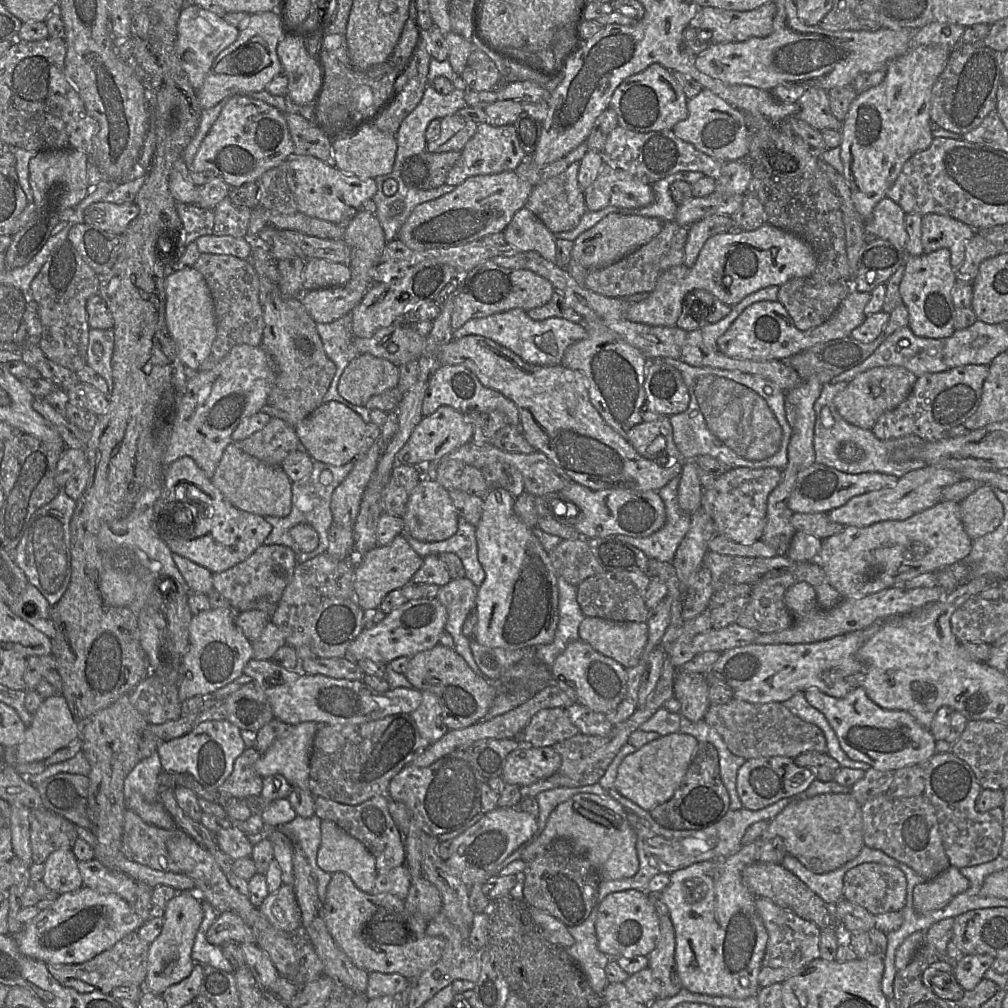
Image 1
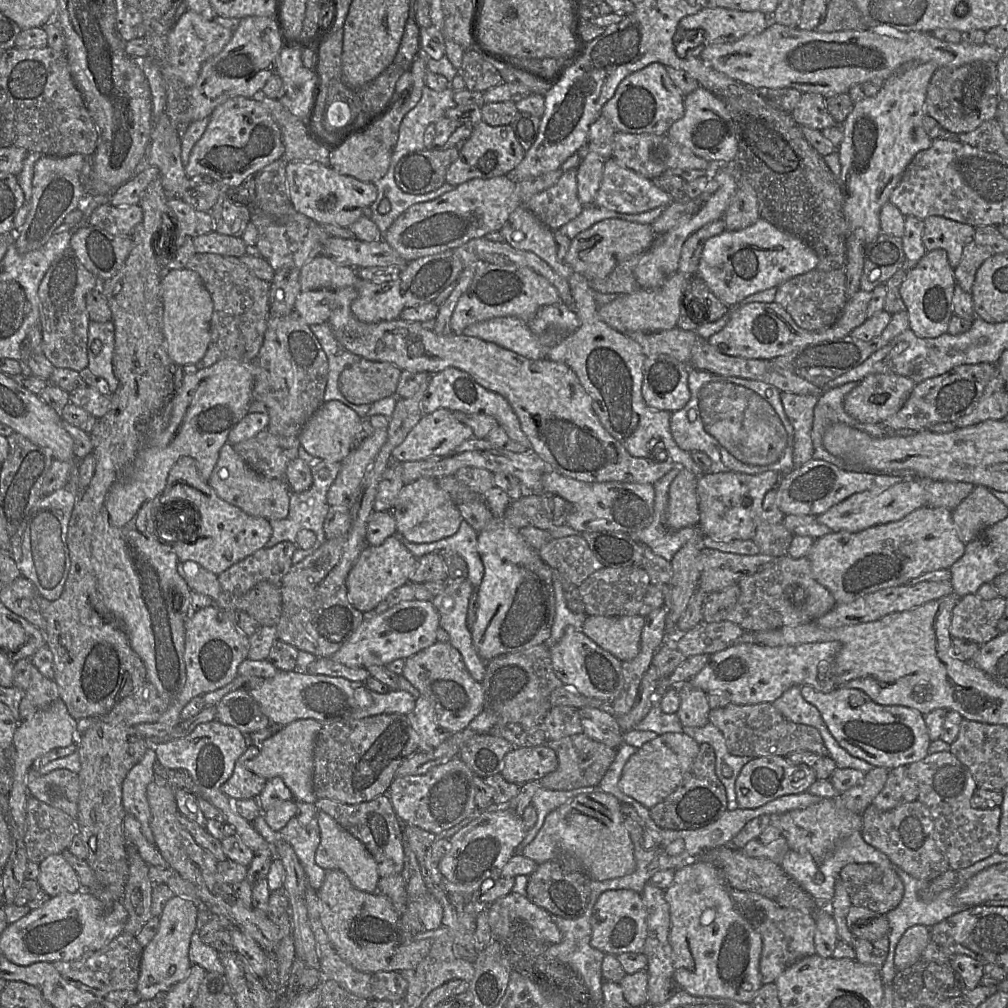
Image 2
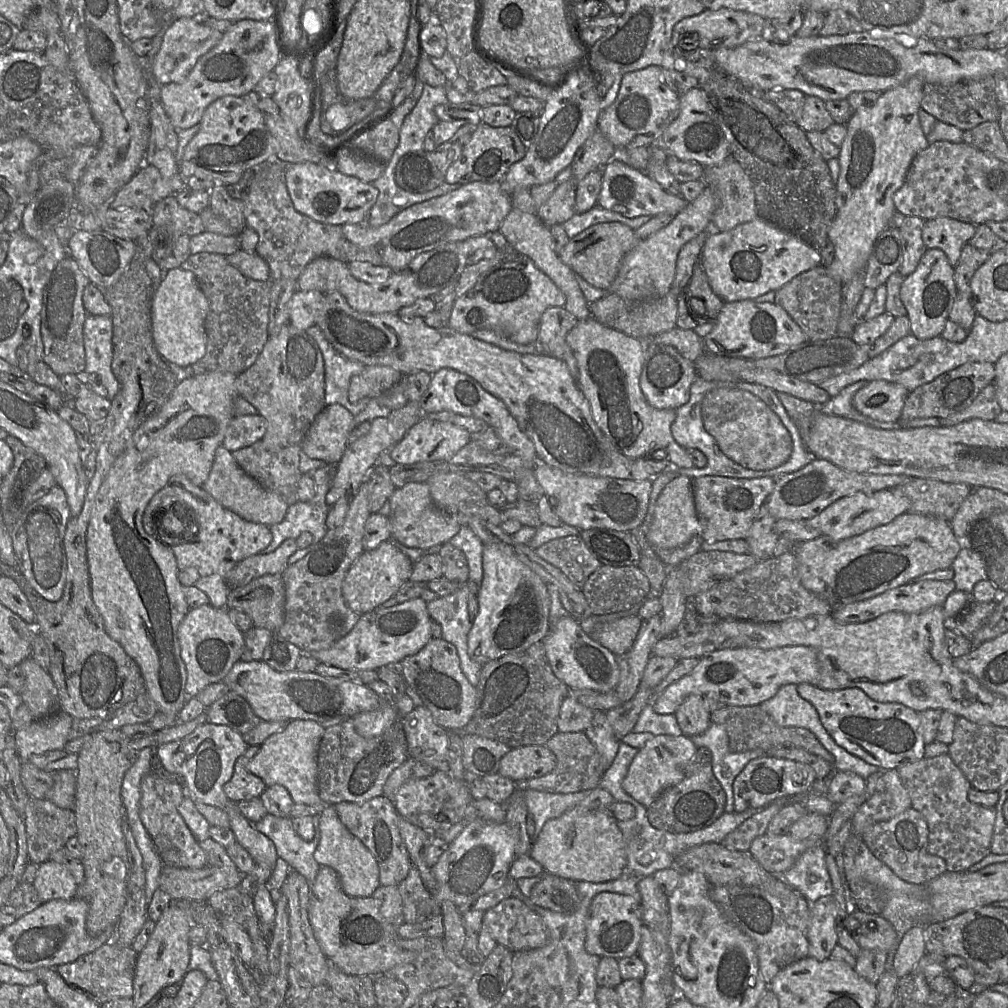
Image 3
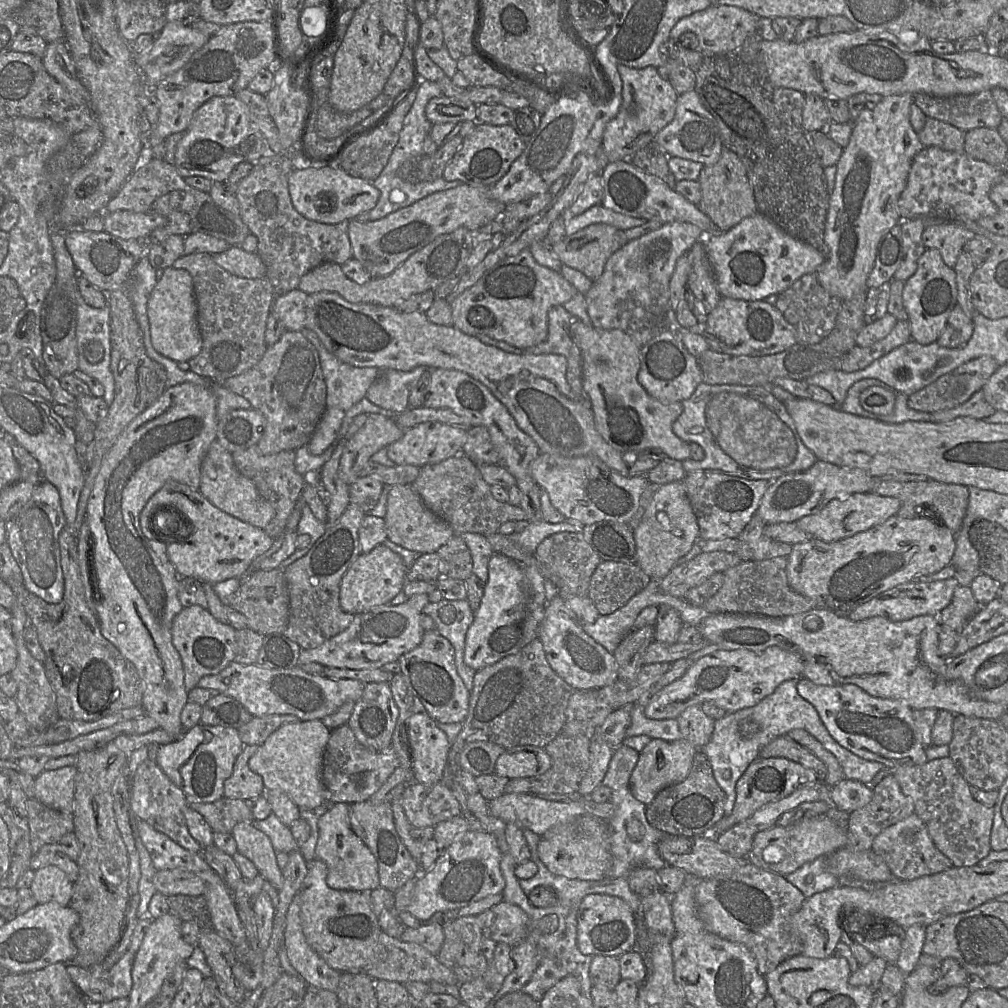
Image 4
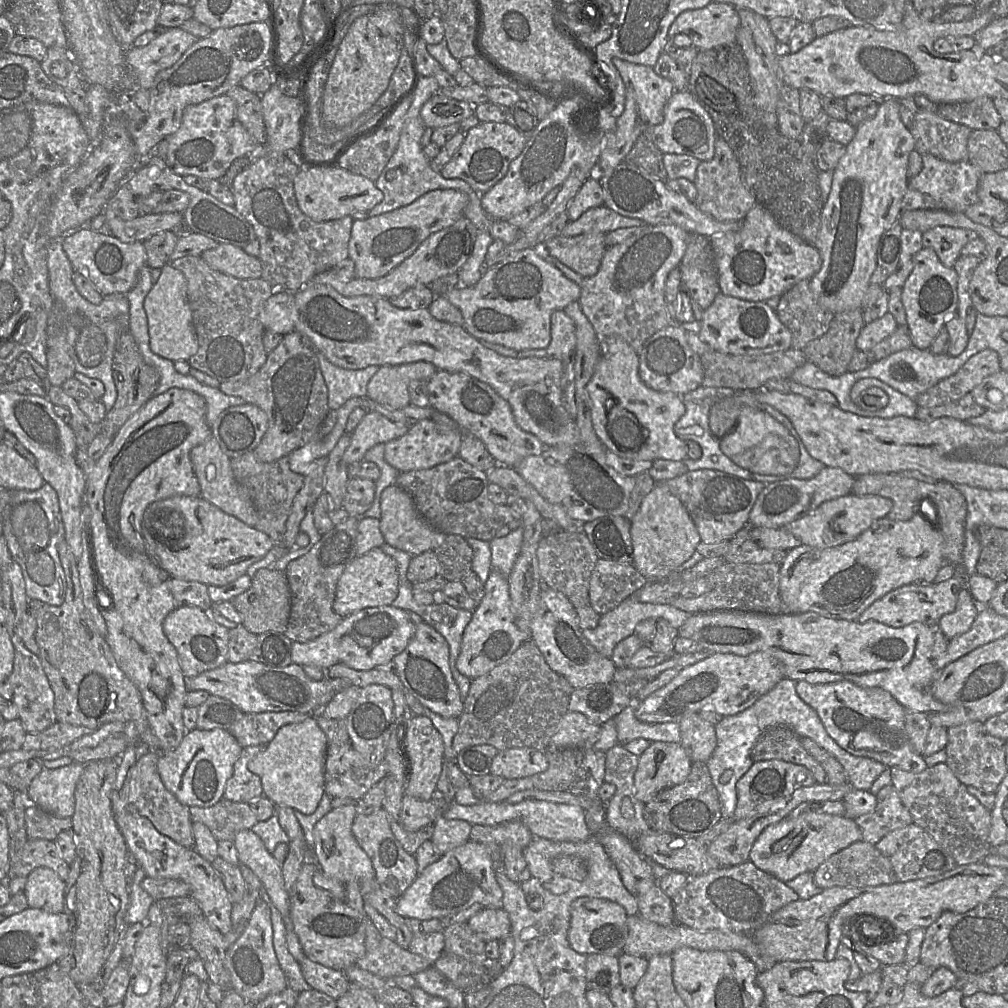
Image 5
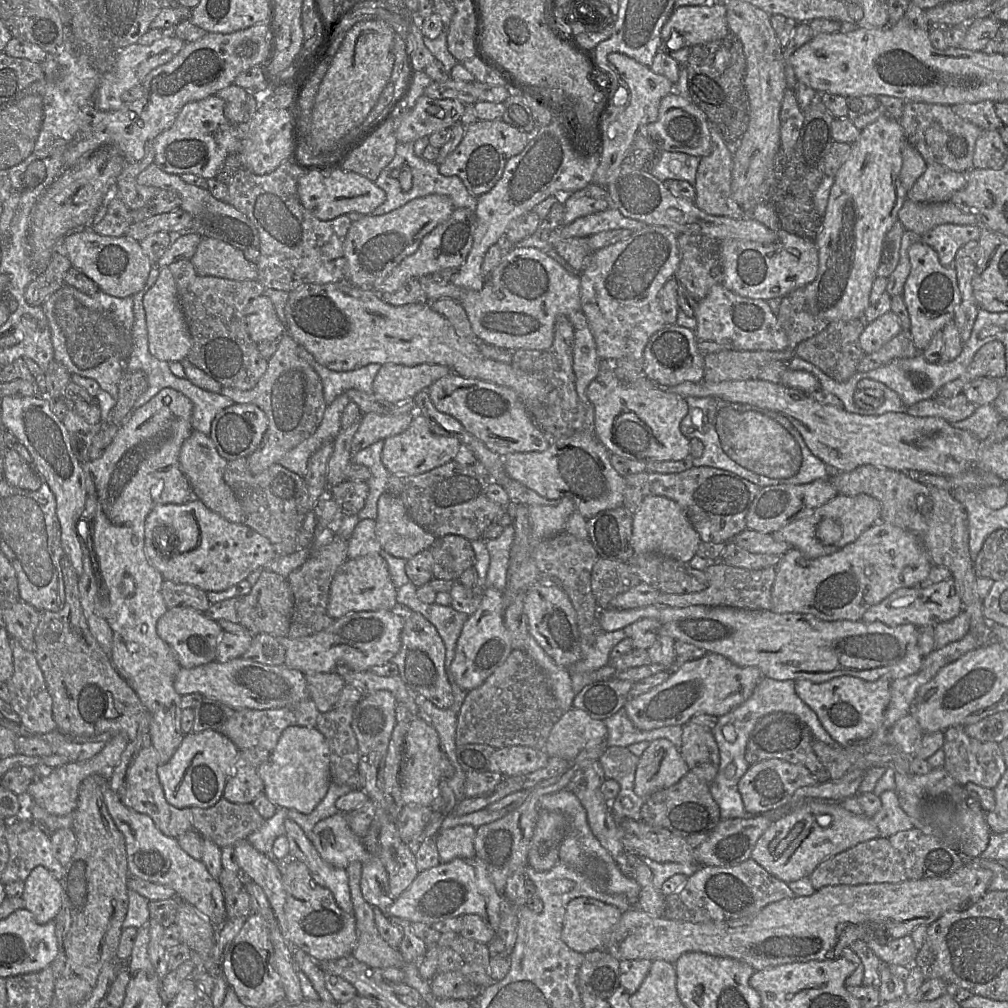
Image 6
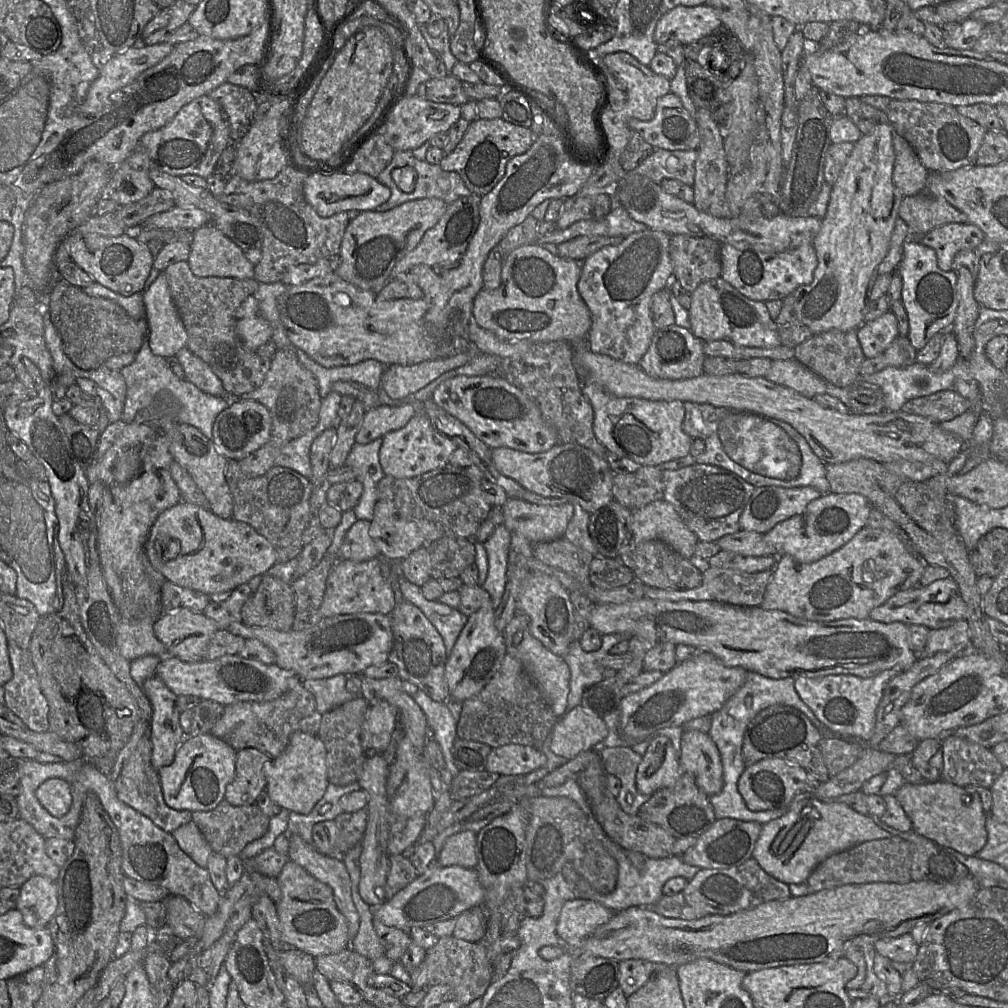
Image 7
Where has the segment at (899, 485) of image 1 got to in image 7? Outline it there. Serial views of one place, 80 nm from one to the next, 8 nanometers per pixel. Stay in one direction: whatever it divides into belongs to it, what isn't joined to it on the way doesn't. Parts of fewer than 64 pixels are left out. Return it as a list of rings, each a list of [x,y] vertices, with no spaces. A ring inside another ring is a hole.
[[[823,494],[810,502],[801,515],[778,523],[763,536],[775,547],[778,555],[790,555],[801,563],[815,562],[844,546],[866,527],[872,508],[860,494]]]

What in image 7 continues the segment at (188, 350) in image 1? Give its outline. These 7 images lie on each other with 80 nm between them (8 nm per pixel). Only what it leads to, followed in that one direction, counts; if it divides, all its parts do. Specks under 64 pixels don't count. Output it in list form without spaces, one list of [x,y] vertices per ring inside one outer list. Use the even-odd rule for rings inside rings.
[[[163,271],[143,294],[147,341],[152,353],[173,359],[176,353],[187,347],[188,336],[172,300]]]

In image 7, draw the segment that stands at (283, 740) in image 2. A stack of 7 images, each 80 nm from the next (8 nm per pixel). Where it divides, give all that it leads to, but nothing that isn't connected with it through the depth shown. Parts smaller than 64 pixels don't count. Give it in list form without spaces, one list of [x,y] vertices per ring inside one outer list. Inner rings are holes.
[[[296,731],[291,734],[285,750],[263,766],[266,791],[270,799],[283,809],[309,814],[324,796],[328,780],[326,749],[318,735]]]

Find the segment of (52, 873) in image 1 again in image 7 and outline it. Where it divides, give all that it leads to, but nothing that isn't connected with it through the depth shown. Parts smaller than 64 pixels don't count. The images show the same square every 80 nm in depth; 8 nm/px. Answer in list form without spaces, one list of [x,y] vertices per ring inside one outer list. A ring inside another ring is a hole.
[[[34,875],[20,888],[16,908],[22,913],[26,926],[47,928],[58,907],[56,881],[42,875]]]

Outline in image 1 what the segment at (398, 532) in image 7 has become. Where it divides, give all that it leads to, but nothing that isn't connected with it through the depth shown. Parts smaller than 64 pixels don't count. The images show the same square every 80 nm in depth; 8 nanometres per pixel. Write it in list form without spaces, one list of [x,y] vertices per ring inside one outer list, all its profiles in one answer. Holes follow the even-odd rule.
[[[423,476],[410,494],[401,518],[404,530],[413,538],[422,542],[438,542],[450,538],[457,532],[459,514],[449,491],[432,476]]]

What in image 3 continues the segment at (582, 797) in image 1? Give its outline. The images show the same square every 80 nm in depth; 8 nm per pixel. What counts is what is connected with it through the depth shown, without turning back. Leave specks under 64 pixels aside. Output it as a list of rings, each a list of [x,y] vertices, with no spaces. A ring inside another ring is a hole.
[[[604,789],[591,790],[574,808],[544,824],[528,855],[545,873],[573,882],[601,883],[618,879],[627,863],[627,850],[617,820],[607,814],[607,806],[614,801]]]

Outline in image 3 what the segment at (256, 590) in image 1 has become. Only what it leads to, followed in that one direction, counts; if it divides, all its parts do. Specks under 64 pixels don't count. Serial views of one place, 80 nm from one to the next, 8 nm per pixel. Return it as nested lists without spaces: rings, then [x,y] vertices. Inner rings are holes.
[[[286,539],[283,543],[273,552],[268,554],[258,553],[247,557],[240,561],[224,578],[225,582],[230,588],[241,587],[249,583],[251,580],[266,574],[282,574],[288,566],[289,557],[297,550],[296,542],[294,539]]]

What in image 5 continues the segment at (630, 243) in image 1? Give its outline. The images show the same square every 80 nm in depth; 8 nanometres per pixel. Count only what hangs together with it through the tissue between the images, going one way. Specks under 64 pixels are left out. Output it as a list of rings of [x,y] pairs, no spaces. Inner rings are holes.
[[[584,233],[576,236],[566,237],[559,235],[545,241],[545,249],[549,258],[556,258],[583,277],[594,276],[601,265],[602,258],[607,249],[605,233]]]

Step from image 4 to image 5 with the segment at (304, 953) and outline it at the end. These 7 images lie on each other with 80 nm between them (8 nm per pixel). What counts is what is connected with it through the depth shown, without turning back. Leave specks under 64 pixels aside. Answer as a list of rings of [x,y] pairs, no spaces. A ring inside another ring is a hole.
[[[305,957],[299,962],[305,981],[312,989],[337,1000],[347,992],[350,982],[341,970],[332,969]]]

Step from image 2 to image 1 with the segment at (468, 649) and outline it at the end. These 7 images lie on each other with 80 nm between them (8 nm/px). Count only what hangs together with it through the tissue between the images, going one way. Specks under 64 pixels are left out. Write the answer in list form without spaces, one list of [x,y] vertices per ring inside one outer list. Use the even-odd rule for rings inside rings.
[[[458,578],[441,586],[435,598],[446,608],[445,631],[453,637],[455,651],[465,660],[473,672],[486,679],[473,658],[470,639],[462,633],[466,617],[475,609],[478,588],[468,578]]]

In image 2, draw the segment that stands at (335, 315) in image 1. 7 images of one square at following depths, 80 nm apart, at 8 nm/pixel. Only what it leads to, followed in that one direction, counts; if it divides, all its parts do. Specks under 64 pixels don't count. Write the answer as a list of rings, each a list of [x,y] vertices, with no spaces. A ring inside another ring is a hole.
[[[317,289],[301,291],[296,298],[294,311],[310,326],[326,323],[335,307],[335,291]]]

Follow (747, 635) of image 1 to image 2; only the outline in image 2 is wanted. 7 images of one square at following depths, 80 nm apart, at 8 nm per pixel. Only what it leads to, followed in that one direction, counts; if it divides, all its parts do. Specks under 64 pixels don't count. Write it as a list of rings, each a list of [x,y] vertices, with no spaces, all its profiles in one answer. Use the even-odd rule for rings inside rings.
[[[724,620],[717,623],[700,622],[684,634],[668,636],[666,646],[675,646],[686,658],[712,655],[737,644],[745,630],[737,624]]]

